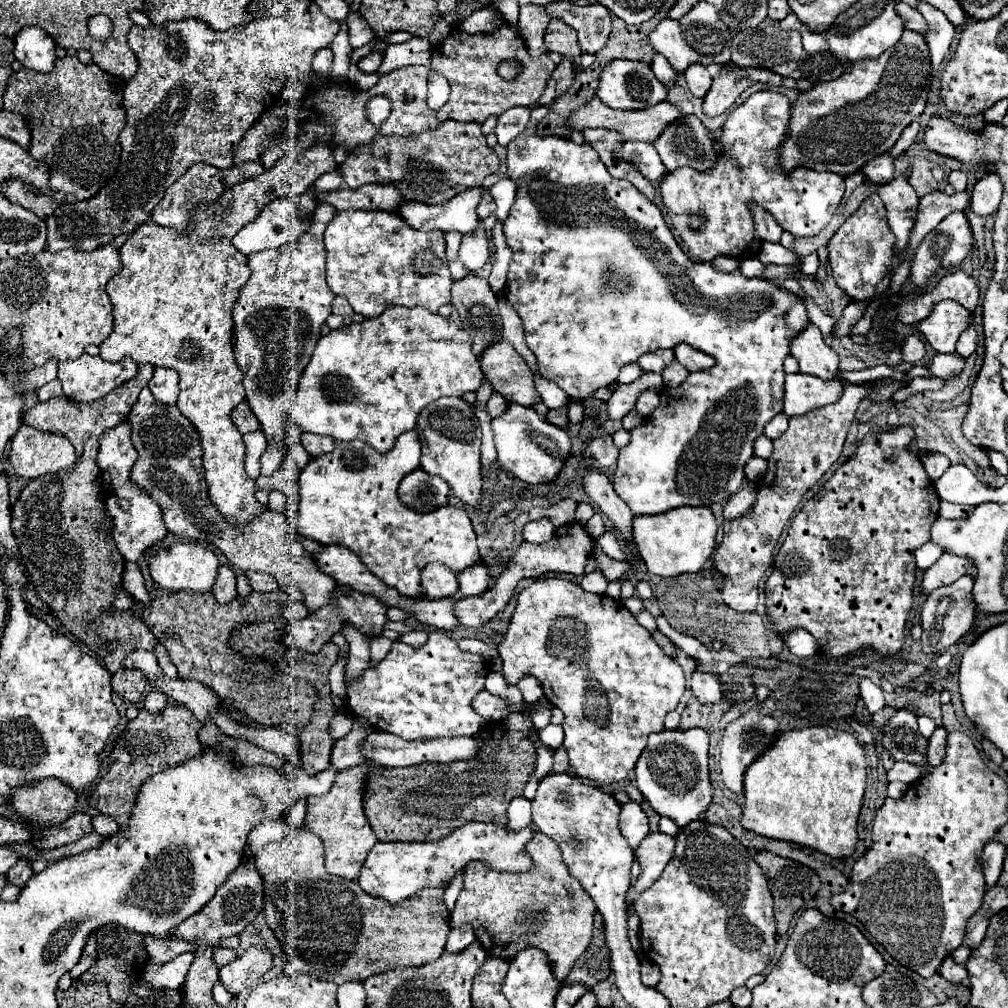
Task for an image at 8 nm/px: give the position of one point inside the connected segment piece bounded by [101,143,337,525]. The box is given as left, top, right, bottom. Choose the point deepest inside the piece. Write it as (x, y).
(173, 297)

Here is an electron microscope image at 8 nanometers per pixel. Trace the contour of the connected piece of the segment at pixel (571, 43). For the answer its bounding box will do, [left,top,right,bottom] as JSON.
[545,19,581,63]

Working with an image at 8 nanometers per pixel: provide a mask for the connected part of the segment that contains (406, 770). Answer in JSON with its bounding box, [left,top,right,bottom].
[363,713,535,841]

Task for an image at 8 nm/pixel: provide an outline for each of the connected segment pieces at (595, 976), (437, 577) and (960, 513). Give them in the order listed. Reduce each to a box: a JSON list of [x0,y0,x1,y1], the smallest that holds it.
[[563,913,609,989],[421,563,457,599],[938,501,974,519]]

